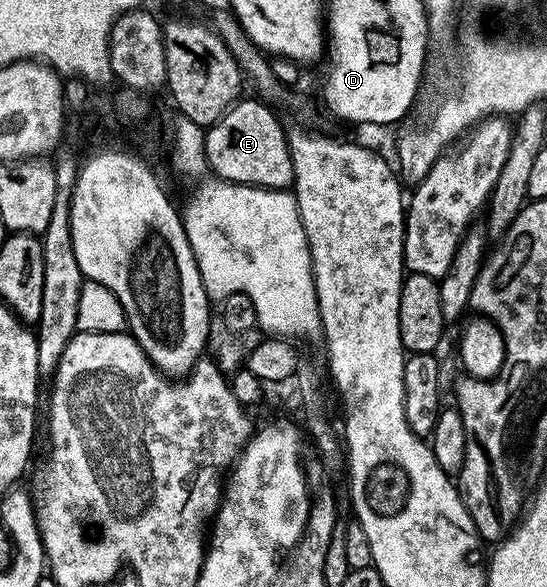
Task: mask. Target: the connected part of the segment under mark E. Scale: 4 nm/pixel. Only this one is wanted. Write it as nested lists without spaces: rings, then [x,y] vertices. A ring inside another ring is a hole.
[[[238,99],[205,134],[205,161],[214,177],[230,184],[252,184],[255,188],[285,190],[293,182],[293,156],[289,153],[289,137],[281,129],[277,116],[268,103],[260,99]]]

